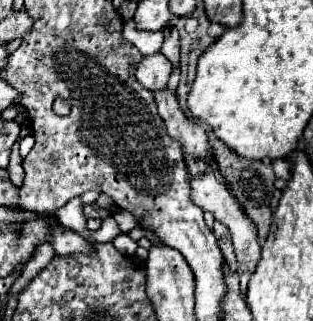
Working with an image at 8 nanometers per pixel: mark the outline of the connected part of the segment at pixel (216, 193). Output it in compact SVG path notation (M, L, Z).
M206 171L206 175L198 175L198 177L192 177L190 175L190 187L192 187L192 201L204 209L204 211L210 211L214 215L216 221L220 221L222 225L226 225L230 229L230 235L232 235L232 245L234 245L234 255L238 259L238 275L240 275L240 291L242 291L242 297L246 297L246 287L248 287L248 279L250 275L254 273L256 265L258 265L258 259L260 259L260 245L258 245L258 233L256 233L256 227L254 227L254 221L238 207L238 201L230 195L230 191L226 189L224 183L220 183L212 171Z

